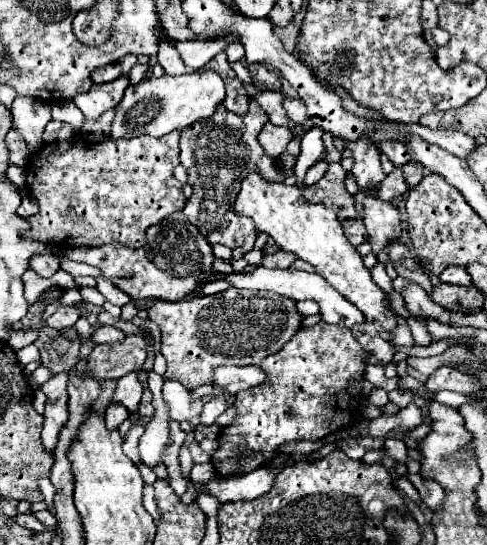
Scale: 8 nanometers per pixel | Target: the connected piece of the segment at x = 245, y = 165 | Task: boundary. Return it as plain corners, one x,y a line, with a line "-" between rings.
255,98
249,102
249,112
245,116
231,114
227,108
219,106
207,122
195,122
195,126
187,126
181,130
181,164
189,174
189,184
193,188
193,196
187,200
183,214
187,214
189,222
203,232
211,246
221,244
227,248
241,248
243,252
251,250
255,244
255,226
245,226
237,222
235,216
235,194
239,194
241,176
251,170
259,170
267,182
283,182
285,174
281,172
275,158
269,158
261,148
257,134
269,122
265,110
257,104

